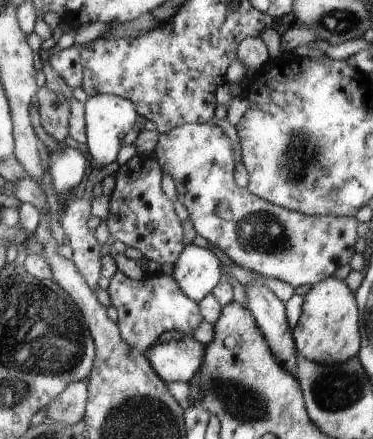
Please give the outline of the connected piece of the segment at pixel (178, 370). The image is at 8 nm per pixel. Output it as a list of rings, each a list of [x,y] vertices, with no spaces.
[[[191,337],[170,342],[156,341],[146,350],[147,360],[164,381],[190,384],[204,364],[204,348]]]

